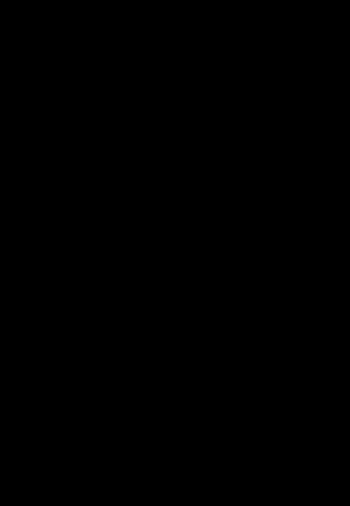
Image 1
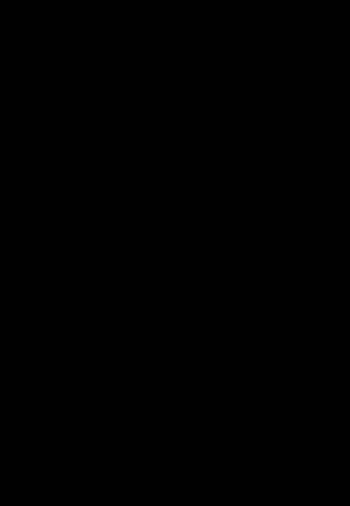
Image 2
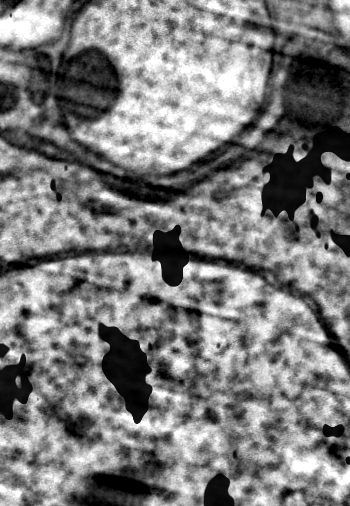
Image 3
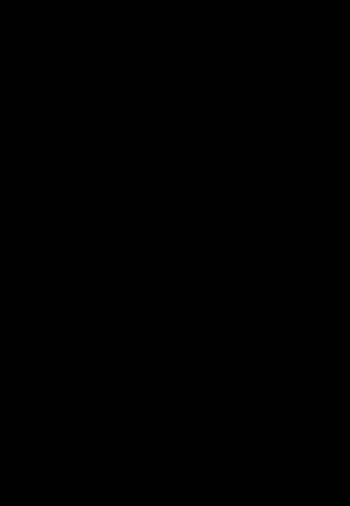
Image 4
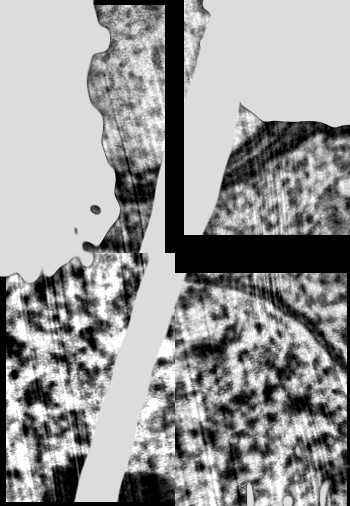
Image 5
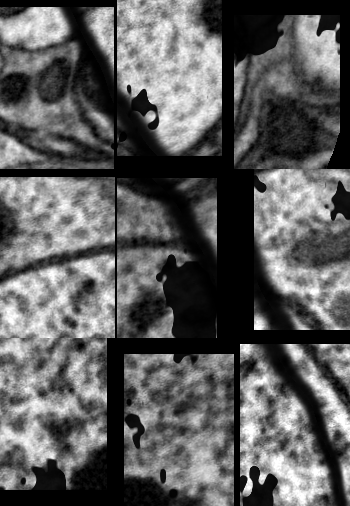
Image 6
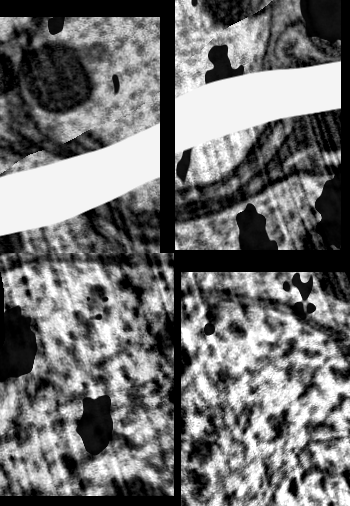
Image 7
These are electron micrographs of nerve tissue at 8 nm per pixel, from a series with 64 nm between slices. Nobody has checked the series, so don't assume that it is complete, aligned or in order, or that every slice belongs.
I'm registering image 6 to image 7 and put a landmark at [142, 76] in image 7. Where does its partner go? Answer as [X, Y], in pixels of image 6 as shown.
[132, 79]

